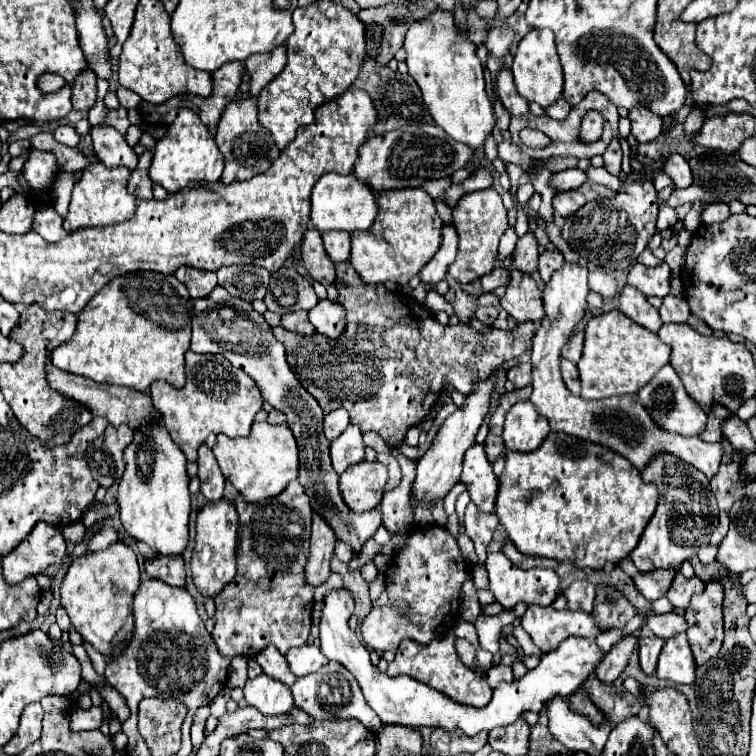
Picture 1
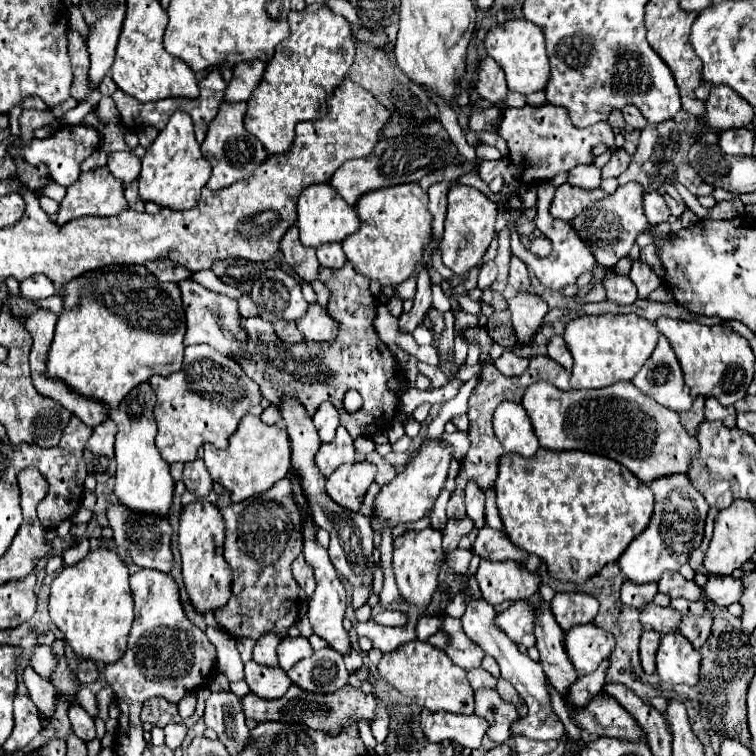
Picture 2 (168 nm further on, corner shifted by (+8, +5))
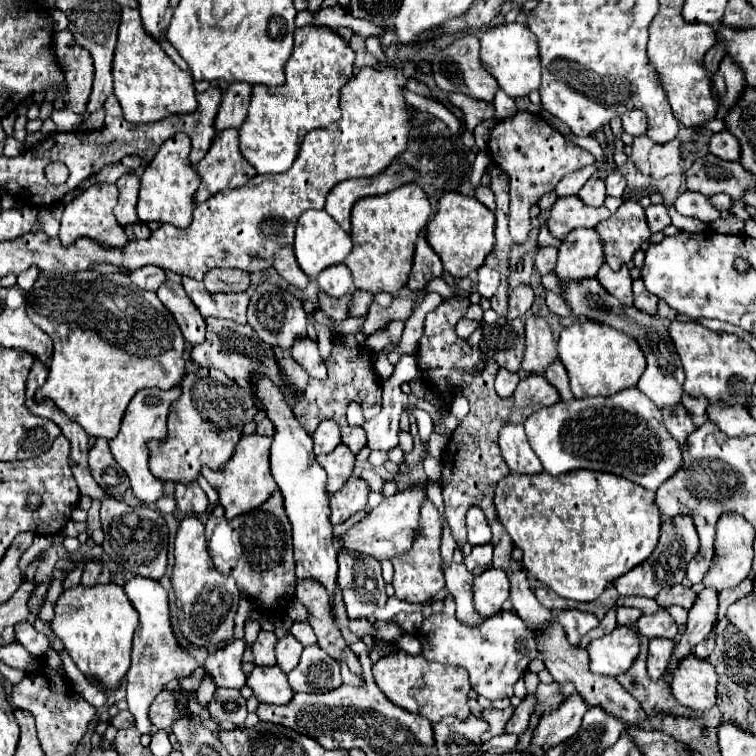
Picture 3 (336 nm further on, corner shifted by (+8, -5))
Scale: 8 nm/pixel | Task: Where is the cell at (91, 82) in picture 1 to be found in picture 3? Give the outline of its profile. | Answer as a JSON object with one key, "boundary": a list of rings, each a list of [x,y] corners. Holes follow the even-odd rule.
{"boundary":[[[69,30],[55,32],[57,58],[67,78],[67,108],[75,114],[87,110],[87,100],[93,82],[93,60],[85,48],[81,48]]]}

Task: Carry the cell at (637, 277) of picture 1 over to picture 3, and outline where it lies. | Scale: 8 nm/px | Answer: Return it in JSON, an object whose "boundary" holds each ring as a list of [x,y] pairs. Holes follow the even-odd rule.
{"boundary":[[[639,278],[639,280],[633,280],[633,294],[635,294],[635,306],[637,306],[637,310],[641,310],[641,312],[645,312],[645,314],[657,314],[657,296],[655,294],[651,294],[651,292],[647,292],[647,288],[645,288],[645,284],[643,284],[643,280]]]}

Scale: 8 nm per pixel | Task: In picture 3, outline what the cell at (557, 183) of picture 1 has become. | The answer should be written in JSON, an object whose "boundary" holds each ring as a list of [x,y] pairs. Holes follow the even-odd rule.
{"boundary":[[[589,178],[585,184],[583,184],[583,188],[577,192],[577,196],[585,202],[585,204],[589,204],[589,206],[601,206],[603,204],[603,200],[605,200],[605,182],[603,180],[599,180],[599,178]]]}

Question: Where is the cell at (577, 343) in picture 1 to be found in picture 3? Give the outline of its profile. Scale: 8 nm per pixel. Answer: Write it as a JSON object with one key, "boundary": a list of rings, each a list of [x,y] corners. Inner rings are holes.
{"boundary":[[[559,358],[547,366],[545,378],[557,388],[557,392],[561,394],[561,400],[571,400],[571,398],[573,398],[573,392],[571,392],[571,386],[569,386],[567,370],[565,370],[565,366],[561,364]]]}

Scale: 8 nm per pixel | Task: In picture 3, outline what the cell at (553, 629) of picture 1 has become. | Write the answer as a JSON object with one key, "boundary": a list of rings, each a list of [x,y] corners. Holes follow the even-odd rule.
{"boundary":[[[451,596],[445,600],[445,608],[439,614],[431,614],[423,620],[415,636],[421,642],[423,656],[427,660],[465,668],[471,676],[471,686],[489,700],[511,698],[513,684],[525,674],[527,664],[539,654],[533,634],[515,612],[499,612],[477,628],[465,628],[455,618],[455,602]]]}

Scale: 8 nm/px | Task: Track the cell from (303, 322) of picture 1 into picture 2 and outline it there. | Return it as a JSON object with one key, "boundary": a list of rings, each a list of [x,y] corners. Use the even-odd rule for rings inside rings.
{"boundary":[[[275,322],[275,334],[283,340],[283,342],[289,342],[289,344],[295,344],[295,342],[303,342],[303,334],[297,330],[295,322]]]}

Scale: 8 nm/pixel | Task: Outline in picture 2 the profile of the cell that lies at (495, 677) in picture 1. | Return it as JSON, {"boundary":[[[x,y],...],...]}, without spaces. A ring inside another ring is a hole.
{"boundary":[[[473,668],[467,672],[469,676],[469,683],[473,686],[473,690],[479,690],[479,688],[495,688],[497,686],[497,680],[483,668]]]}

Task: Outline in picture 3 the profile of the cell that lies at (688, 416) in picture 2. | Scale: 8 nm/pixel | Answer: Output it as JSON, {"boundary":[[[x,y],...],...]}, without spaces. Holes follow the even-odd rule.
{"boundary":[[[677,406],[677,408],[663,408],[661,410],[665,426],[669,428],[669,434],[679,440],[681,444],[687,442],[687,436],[697,428],[691,420],[691,414],[687,412],[687,408]]]}

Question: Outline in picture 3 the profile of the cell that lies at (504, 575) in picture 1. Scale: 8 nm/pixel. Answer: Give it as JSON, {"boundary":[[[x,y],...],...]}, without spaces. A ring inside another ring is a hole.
{"boundary":[[[499,568],[483,570],[473,582],[475,608],[481,616],[495,616],[509,598],[509,580]]]}

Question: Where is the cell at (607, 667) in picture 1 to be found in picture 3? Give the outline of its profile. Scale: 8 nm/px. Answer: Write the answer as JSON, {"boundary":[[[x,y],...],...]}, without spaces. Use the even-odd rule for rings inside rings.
{"boundary":[[[575,692],[571,694],[559,708],[551,710],[549,714],[545,714],[539,722],[539,726],[535,728],[533,734],[533,746],[557,746],[563,740],[571,738],[579,726],[581,726],[581,718],[587,712],[587,704],[585,700]]]}

